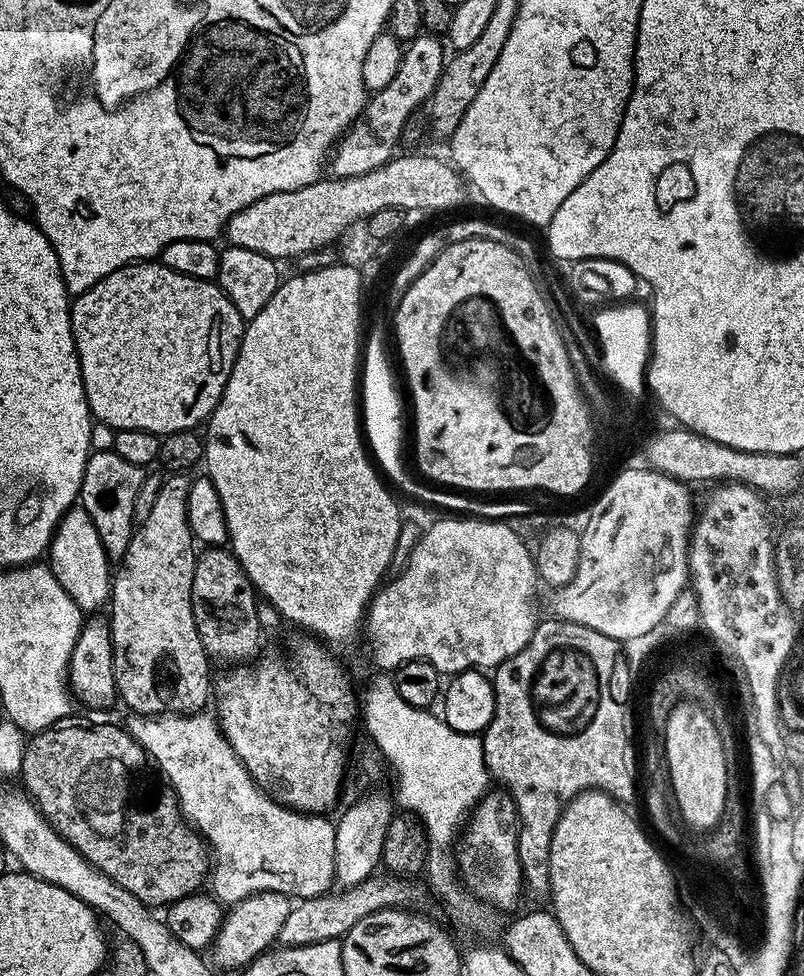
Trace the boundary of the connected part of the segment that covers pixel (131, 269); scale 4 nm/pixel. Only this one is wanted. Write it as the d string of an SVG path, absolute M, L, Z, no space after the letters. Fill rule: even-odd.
M137 262L114 270L114 274L102 278L94 286L90 286L90 290L86 290L81 296L77 296L71 301L70 307L72 310L72 337L76 343L76 356L80 359L86 402L92 411L93 421L108 424L115 430L122 428L146 430L156 433L161 438L169 433L195 429L195 424L203 425L207 421L212 411L218 406L226 382L230 378L230 370L236 361L246 323L239 316L238 310L234 308L230 298L220 288L219 284L210 280L195 280L186 274L178 274L159 262Z

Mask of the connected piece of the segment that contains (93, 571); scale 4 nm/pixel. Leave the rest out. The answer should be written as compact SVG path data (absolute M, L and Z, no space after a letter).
M79 506L69 508L60 519L56 533L48 544L46 563L52 569L54 578L58 578L58 586L74 598L81 613L96 614L109 603L112 595L113 573L109 570L110 561L102 546L102 538L98 538L98 530L94 522L90 522L90 514Z

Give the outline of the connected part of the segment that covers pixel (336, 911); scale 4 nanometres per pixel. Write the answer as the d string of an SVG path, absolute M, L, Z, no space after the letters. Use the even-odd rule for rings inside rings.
M375 874L357 885L333 891L331 894L315 896L309 900L297 899L290 914L286 916L286 922L282 922L282 930L278 930L277 941L285 948L297 948L327 940L340 940L358 921L375 912L387 908L423 909L423 904L428 900L429 889L424 889L419 884L419 879L395 874L383 875Z

